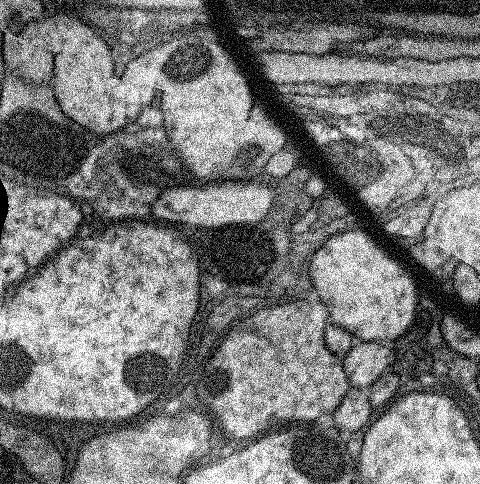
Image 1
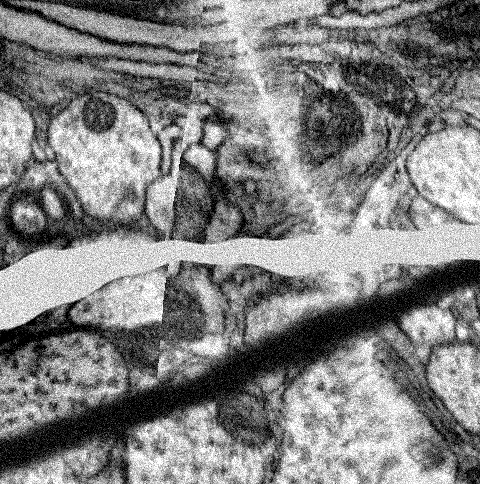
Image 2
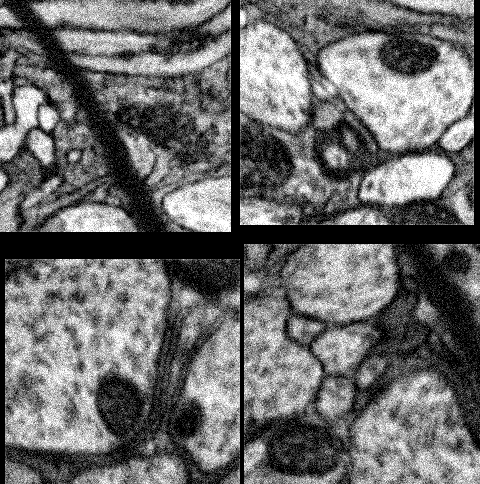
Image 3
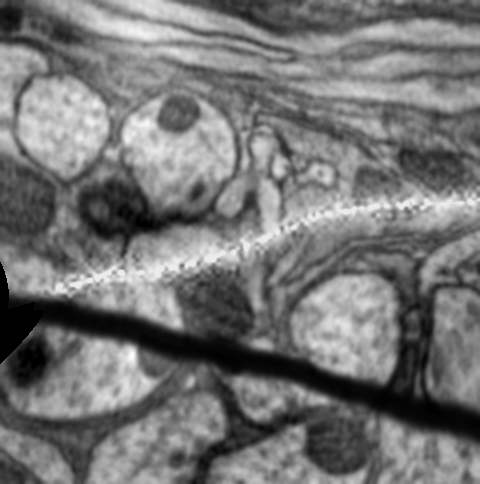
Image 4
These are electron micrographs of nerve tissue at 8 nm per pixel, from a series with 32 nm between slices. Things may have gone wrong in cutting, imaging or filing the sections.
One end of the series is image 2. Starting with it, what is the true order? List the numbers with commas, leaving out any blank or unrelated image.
2, 3, 4, 1

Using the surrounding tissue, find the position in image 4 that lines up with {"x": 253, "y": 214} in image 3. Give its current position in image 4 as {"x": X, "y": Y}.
{"x": 28, "y": 275}

